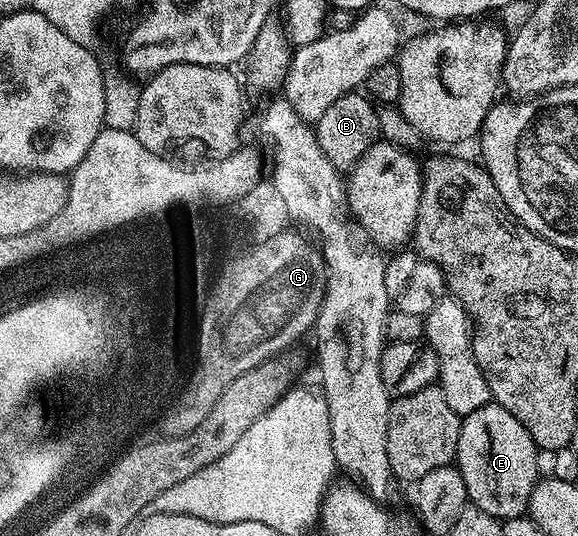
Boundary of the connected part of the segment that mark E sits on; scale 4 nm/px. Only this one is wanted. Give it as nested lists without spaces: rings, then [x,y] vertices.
[[[494,401],[465,415],[460,422],[455,463],[465,479],[468,500],[497,520],[522,518],[540,479],[538,450],[521,421]]]

